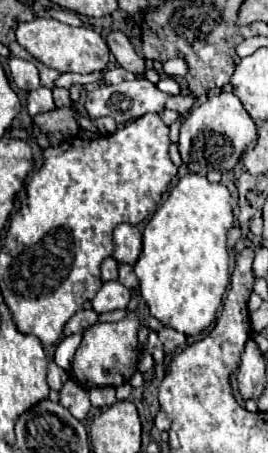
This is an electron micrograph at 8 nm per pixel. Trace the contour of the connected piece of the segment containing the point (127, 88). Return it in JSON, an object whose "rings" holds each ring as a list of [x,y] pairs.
{"rings":[[[141,76],[133,82],[99,84],[87,92],[85,108],[91,118],[111,116],[119,124],[127,124],[147,112],[161,112],[167,98],[165,92]]]}

